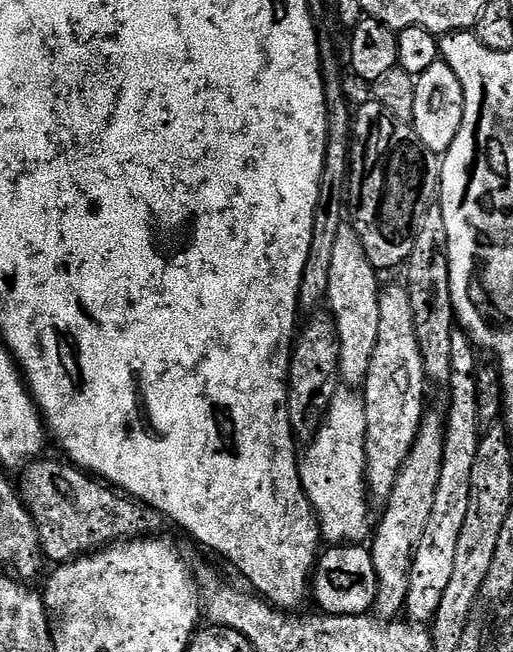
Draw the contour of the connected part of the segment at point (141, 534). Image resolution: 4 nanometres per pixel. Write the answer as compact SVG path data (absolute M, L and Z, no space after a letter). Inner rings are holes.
M37 458L23 469L24 477L18 480L18 491L28 513L36 520L38 534L40 535L40 547L44 549L45 557L53 560L53 565L67 564L69 560L79 560L81 556L98 552L105 546L119 544L126 540L137 538L152 538L166 525L165 517L159 512L149 508L147 504L141 504L111 487L105 486L99 479L89 479L81 469L71 463L59 464L56 460L44 460Z

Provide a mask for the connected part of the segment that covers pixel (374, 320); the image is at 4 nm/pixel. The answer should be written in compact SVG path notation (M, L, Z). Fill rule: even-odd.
M351 223L338 226L338 239L334 243L334 254L330 269L330 290L326 301L327 311L331 312L336 324L336 333L340 339L340 374L339 379L345 385L363 385L370 370L370 358L374 358L374 346L378 346L378 306L382 283L378 270L366 258L366 250L352 229Z

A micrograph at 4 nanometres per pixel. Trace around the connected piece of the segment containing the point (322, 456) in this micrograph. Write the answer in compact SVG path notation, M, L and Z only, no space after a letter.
M356 390L337 391L328 415L309 444L312 445L308 448L308 457L299 461L300 481L316 512L321 537L332 546L367 541L373 531L374 520L368 517L370 493L366 479L368 463L363 395Z

